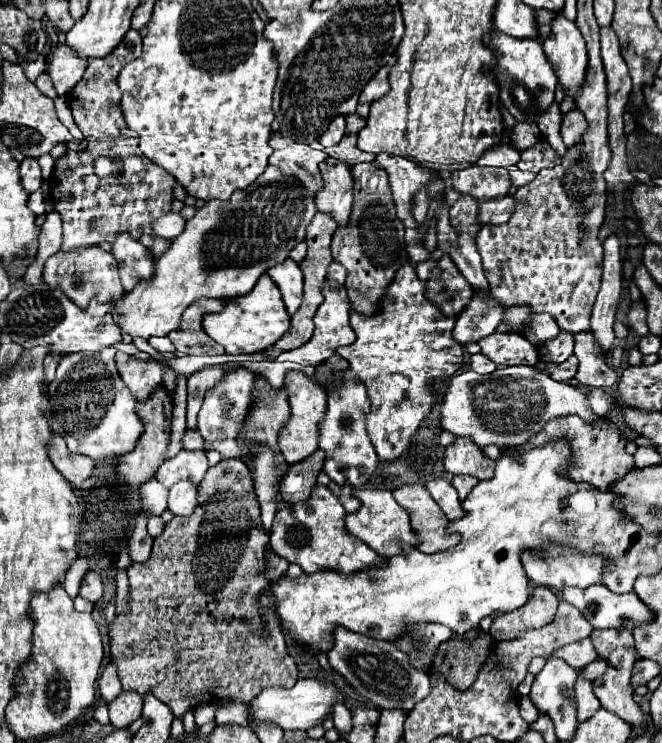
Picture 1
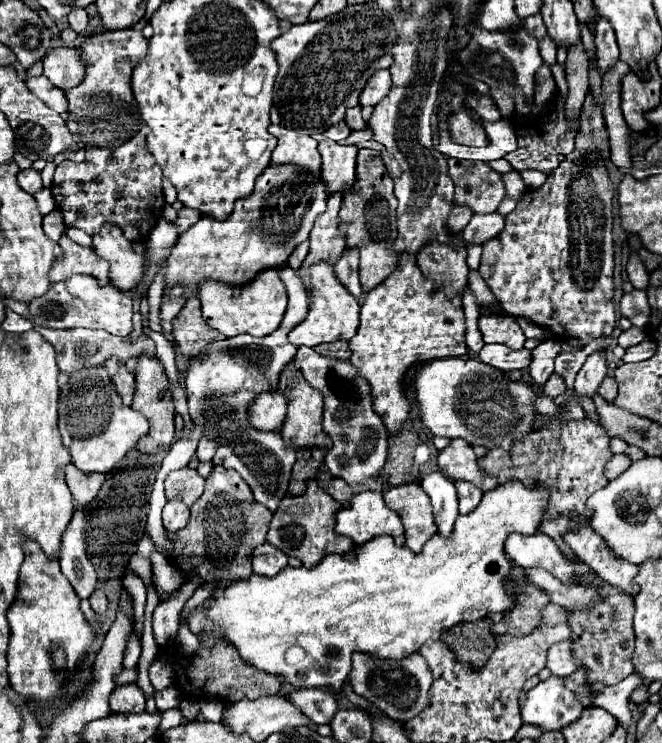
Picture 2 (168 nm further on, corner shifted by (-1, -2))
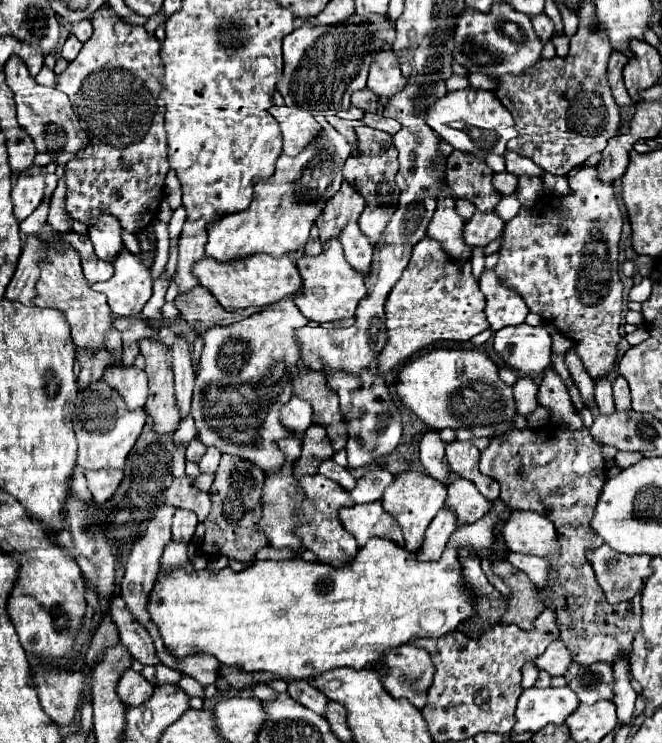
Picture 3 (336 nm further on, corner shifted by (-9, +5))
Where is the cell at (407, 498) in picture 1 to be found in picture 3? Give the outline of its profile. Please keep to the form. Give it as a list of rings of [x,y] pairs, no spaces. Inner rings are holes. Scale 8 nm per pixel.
[[[403,471],[403,473],[395,475],[395,481],[385,489],[381,503],[383,503],[383,509],[399,523],[403,537],[405,537],[407,551],[415,551],[423,545],[425,529],[429,527],[429,523],[433,521],[437,511],[443,509],[445,499],[447,499],[447,487],[441,481],[435,481],[433,477],[427,477],[427,473]]]

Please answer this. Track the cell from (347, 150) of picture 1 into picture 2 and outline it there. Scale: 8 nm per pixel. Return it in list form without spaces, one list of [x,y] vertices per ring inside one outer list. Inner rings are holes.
[[[365,128],[365,130],[359,130],[359,132],[351,132],[347,136],[347,140],[343,140],[343,144],[355,144],[359,150],[361,148],[375,148],[377,152],[383,152],[383,146],[373,140],[371,128]]]

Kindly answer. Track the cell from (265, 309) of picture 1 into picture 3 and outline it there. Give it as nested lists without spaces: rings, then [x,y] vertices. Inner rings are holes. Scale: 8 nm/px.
[[[265,253],[245,257],[243,261],[225,261],[217,263],[211,257],[203,257],[193,265],[193,275],[199,279],[199,285],[203,285],[215,299],[227,309],[247,309],[247,307],[261,307],[269,303],[277,303],[283,297],[289,297],[291,293],[297,293],[301,287],[301,275],[293,263],[293,259],[287,257],[271,257]]]

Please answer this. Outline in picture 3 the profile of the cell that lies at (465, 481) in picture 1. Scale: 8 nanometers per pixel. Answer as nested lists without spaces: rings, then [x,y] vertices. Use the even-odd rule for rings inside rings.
[[[459,477],[449,485],[445,507],[455,513],[459,525],[469,525],[481,519],[491,509],[491,503],[479,493],[479,489],[471,481]]]

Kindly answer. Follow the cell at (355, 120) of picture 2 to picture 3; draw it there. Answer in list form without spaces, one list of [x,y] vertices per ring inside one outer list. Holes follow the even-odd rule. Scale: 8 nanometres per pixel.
[[[361,89],[361,91],[355,91],[353,97],[351,97],[351,103],[363,111],[377,111],[377,95],[371,93],[371,89]]]

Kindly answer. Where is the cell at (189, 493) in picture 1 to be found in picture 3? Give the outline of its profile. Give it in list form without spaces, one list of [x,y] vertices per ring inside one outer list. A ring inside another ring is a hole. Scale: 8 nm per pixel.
[[[177,509],[175,517],[173,517],[173,539],[189,543],[191,537],[193,537],[193,533],[195,533],[197,523],[199,521],[197,521],[195,513],[191,513],[187,509]]]

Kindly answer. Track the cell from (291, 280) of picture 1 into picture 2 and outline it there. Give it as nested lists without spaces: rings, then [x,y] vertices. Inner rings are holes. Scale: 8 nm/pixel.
[[[287,264],[283,268],[277,268],[277,272],[289,292],[289,306],[281,326],[273,334],[263,338],[241,334],[207,344],[207,348],[203,348],[203,352],[197,356],[199,364],[193,366],[193,370],[187,370],[185,380],[191,418],[203,426],[205,436],[215,438],[219,444],[213,462],[237,470],[251,486],[255,500],[267,506],[271,512],[275,512],[279,502],[287,496],[295,450],[283,442],[281,434],[259,432],[251,428],[251,424],[247,422],[247,406],[257,394],[277,388],[281,370],[295,358],[297,352],[295,346],[287,342],[287,334],[291,332],[291,328],[295,328],[295,324],[301,324],[307,318],[309,308],[309,298],[297,272]]]

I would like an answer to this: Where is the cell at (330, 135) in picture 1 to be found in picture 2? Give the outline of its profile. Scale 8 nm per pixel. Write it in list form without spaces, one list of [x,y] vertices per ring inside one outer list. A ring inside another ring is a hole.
[[[341,120],[339,124],[335,124],[335,126],[331,126],[323,136],[329,140],[335,140],[335,142],[341,142],[341,140],[345,140],[347,136],[351,134],[351,130],[349,130],[349,126],[345,124],[345,120]]]

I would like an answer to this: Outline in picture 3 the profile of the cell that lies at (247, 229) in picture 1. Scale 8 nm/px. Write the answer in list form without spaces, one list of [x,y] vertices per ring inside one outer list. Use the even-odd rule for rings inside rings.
[[[329,123],[327,131],[323,129],[315,137],[315,141],[311,141],[299,155],[281,155],[271,179],[255,185],[255,199],[245,211],[223,217],[221,221],[215,221],[207,227],[207,255],[215,257],[217,261],[233,261],[255,253],[281,257],[291,251],[301,251],[309,239],[309,229],[315,217],[323,211],[325,203],[339,191],[343,181],[343,165],[349,155],[349,141],[339,135],[339,131]]]

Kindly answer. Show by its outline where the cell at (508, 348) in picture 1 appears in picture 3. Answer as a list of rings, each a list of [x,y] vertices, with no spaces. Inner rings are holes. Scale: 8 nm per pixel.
[[[483,271],[479,277],[481,291],[487,297],[487,319],[491,321],[491,327],[497,331],[505,325],[519,325],[525,321],[529,309],[525,301],[519,297],[519,293],[505,287],[499,277],[495,277],[495,271]]]

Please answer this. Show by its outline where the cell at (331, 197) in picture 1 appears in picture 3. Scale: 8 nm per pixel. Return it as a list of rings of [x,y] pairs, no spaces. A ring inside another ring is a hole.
[[[337,115],[335,117],[331,117],[329,119],[329,123],[335,127],[335,129],[339,129],[339,133],[343,133],[347,139],[349,139],[349,143],[353,145],[353,155],[357,153],[357,137],[355,137],[355,127],[357,125],[361,125],[357,119],[339,119]]]

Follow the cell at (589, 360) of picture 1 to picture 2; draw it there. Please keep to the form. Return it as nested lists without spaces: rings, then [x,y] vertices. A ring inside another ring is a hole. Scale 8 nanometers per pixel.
[[[605,378],[603,384],[599,386],[599,394],[607,400],[607,402],[613,402],[613,398],[617,396],[617,382],[613,378]]]

